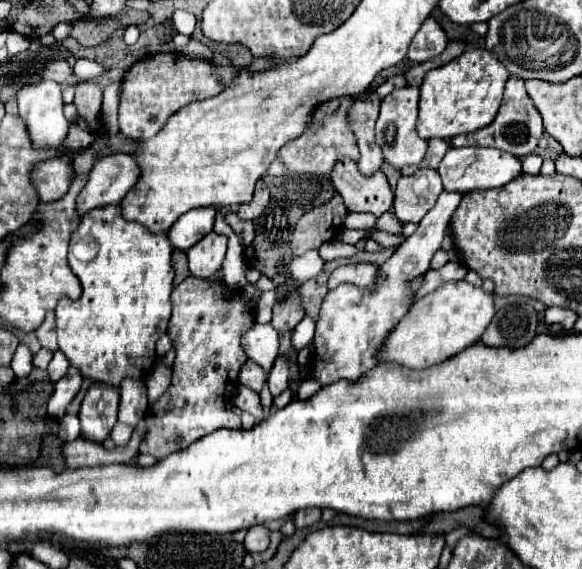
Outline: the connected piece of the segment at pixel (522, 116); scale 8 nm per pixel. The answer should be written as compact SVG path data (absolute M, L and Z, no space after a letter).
M511 76L505 84L505 94L503 94L503 104L497 112L497 118L471 134L459 134L453 138L451 146L459 148L459 146L489 146L489 148L499 148L503 152L511 152L515 156L527 156L537 148L539 138L543 136L543 122L539 116L539 110L531 104L531 98L527 96L525 90L525 80L519 76Z

